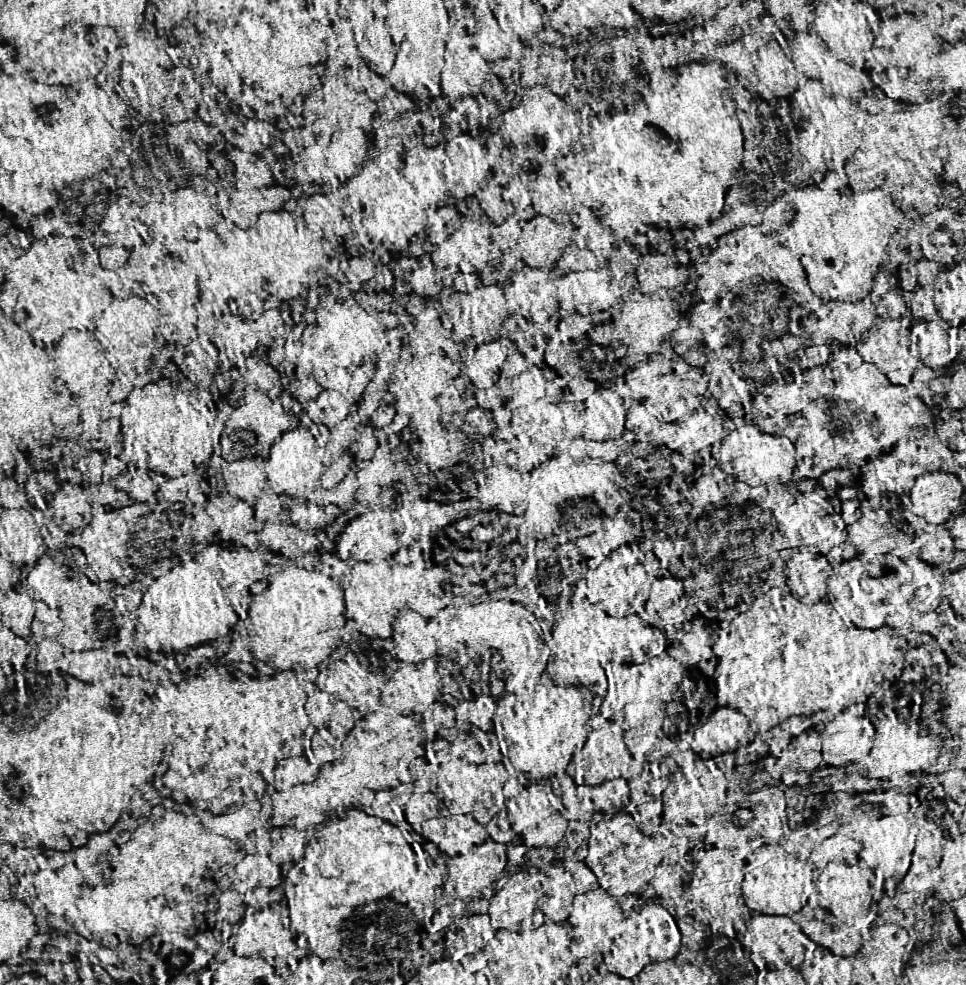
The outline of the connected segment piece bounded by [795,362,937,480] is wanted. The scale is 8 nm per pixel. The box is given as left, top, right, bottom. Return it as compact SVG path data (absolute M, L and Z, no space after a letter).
M859 364L851 376L839 384L833 384L831 392L827 396L821 396L819 400L813 400L805 406L803 416L807 418L807 428L801 432L801 436L795 442L795 458L797 468L805 478L819 478L827 470L833 468L853 468L863 464L881 448L893 446L903 432L915 426L931 426L937 420L937 414L931 410L929 404L925 404L915 392L913 386L901 386L889 382L873 364Z

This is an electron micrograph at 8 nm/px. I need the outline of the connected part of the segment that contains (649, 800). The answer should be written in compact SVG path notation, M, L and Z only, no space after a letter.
M647 792L645 800L637 804L635 818L637 818L639 828L645 834L653 836L653 832L657 832L657 828L663 822L663 802L661 802L661 796L653 796L653 794Z

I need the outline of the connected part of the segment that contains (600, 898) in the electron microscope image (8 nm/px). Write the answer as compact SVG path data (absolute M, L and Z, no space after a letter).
M583 894L573 900L563 926L571 936L571 956L589 958L593 952L599 952L603 946L611 944L611 940L623 932L623 910L619 902L609 894Z

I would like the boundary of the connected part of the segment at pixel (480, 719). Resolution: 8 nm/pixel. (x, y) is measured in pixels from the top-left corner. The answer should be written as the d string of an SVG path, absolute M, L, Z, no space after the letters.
M475 700L475 702L471 702L471 706L469 706L471 724L481 728L481 730L491 730L493 728L493 722L491 722L493 710L495 710L493 700Z

